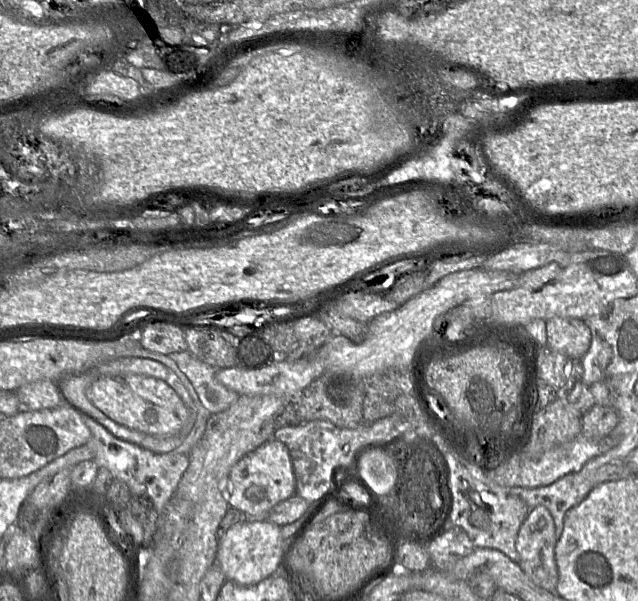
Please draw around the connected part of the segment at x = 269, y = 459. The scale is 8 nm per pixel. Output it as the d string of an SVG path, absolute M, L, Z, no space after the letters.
M269 440L241 458L228 477L231 486L230 506L246 513L250 520L266 520L269 511L279 502L296 494L296 478L288 447L277 440Z

